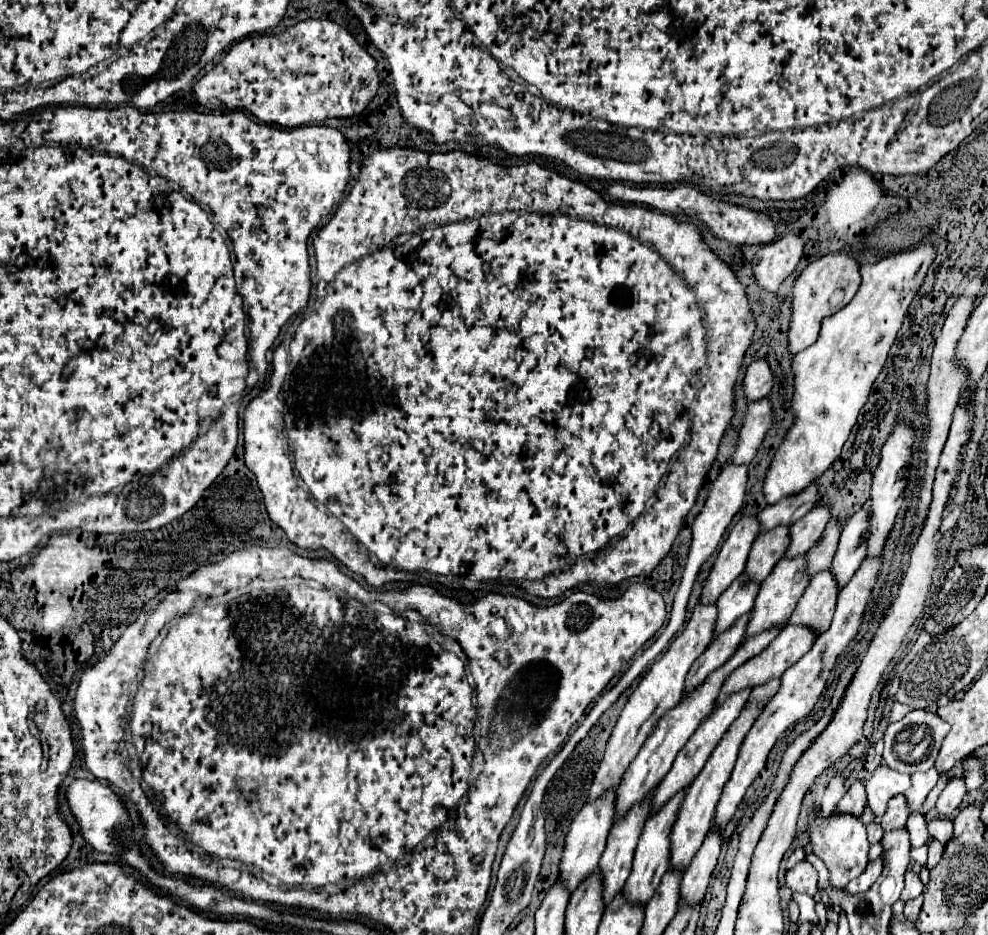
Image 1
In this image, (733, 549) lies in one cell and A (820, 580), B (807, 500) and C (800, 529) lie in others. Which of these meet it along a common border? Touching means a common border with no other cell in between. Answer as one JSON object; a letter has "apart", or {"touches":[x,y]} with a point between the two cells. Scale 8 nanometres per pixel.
{"A":"apart","B":{"touches":[759,522]},"C":"apart"}

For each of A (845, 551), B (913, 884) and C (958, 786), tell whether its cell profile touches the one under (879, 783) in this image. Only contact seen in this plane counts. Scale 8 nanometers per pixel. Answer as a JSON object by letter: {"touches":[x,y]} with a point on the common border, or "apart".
{"A":"apart","B":"apart","C":"apart"}

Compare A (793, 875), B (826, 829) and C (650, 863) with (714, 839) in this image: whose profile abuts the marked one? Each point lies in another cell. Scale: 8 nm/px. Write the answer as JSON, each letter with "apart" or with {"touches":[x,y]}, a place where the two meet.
{"A":"apart","B":"apart","C":"apart"}

